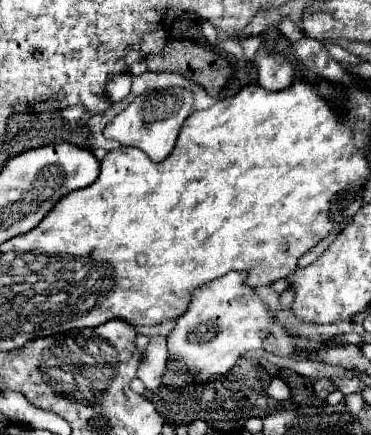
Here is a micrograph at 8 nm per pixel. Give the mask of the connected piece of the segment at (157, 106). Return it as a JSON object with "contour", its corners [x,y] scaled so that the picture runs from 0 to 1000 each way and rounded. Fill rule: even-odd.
{"contour":[[[456,202],[456,207],[402,207],[380,221],[364,221],[348,244],[315,262],[278,299],[278,313],[294,322],[315,322],[326,336],[358,336],[385,345],[412,372],[445,368],[477,322],[477,308],[493,290],[493,276],[515,262],[515,211],[499,202]]]}

